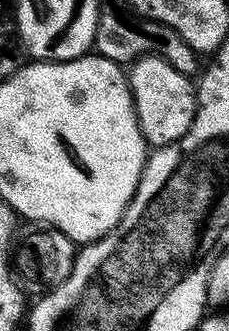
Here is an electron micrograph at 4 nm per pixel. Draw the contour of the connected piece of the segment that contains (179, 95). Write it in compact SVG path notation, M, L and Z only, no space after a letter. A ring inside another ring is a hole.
M143 55L127 71L135 113L146 144L156 149L179 141L191 129L197 112L197 88L190 76L179 73L158 55Z

